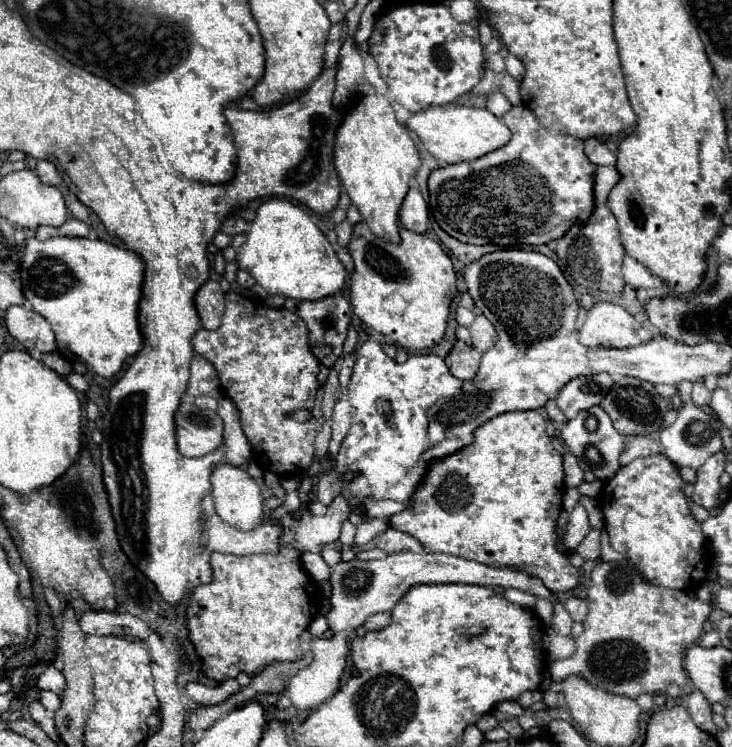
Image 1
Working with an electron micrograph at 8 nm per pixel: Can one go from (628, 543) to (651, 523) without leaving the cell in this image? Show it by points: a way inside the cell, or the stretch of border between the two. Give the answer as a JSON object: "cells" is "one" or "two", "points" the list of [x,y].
{"cells":"one","points":[[632,541]]}

